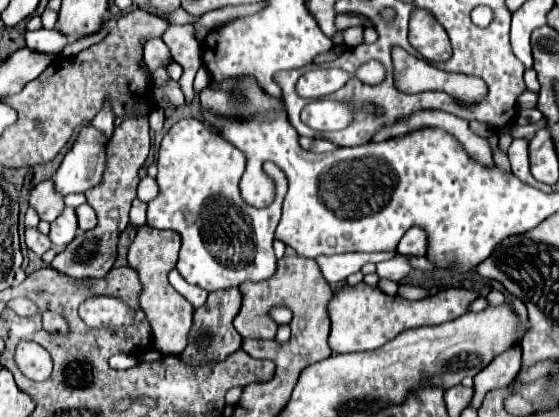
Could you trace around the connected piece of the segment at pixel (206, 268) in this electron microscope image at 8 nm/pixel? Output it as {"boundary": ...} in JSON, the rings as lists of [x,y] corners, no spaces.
{"boundary":[[[180,119],[170,127],[170,131],[164,135],[160,143],[160,153],[158,153],[158,175],[156,181],[160,185],[160,195],[148,203],[148,225],[156,229],[170,229],[180,233],[182,245],[180,245],[180,255],[178,255],[178,265],[176,269],[180,275],[208,293],[220,291],[220,289],[230,289],[238,287],[244,281],[264,281],[270,279],[276,273],[276,255],[272,249],[274,243],[274,231],[280,221],[280,211],[282,211],[282,201],[288,189],[288,179],[278,165],[272,161],[264,163],[264,171],[274,179],[276,183],[276,199],[272,205],[264,209],[250,207],[242,201],[240,197],[240,177],[246,167],[246,155],[236,149],[234,145],[226,143],[212,127],[208,127],[204,121],[198,119]]]}

